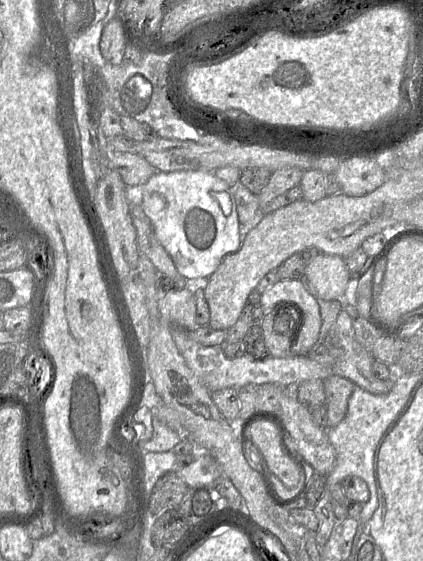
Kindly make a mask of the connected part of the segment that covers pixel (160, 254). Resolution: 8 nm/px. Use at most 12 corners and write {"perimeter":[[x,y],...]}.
{"perimeter":[[141,186],[126,187],[140,254],[185,288],[171,257],[142,209]]}

